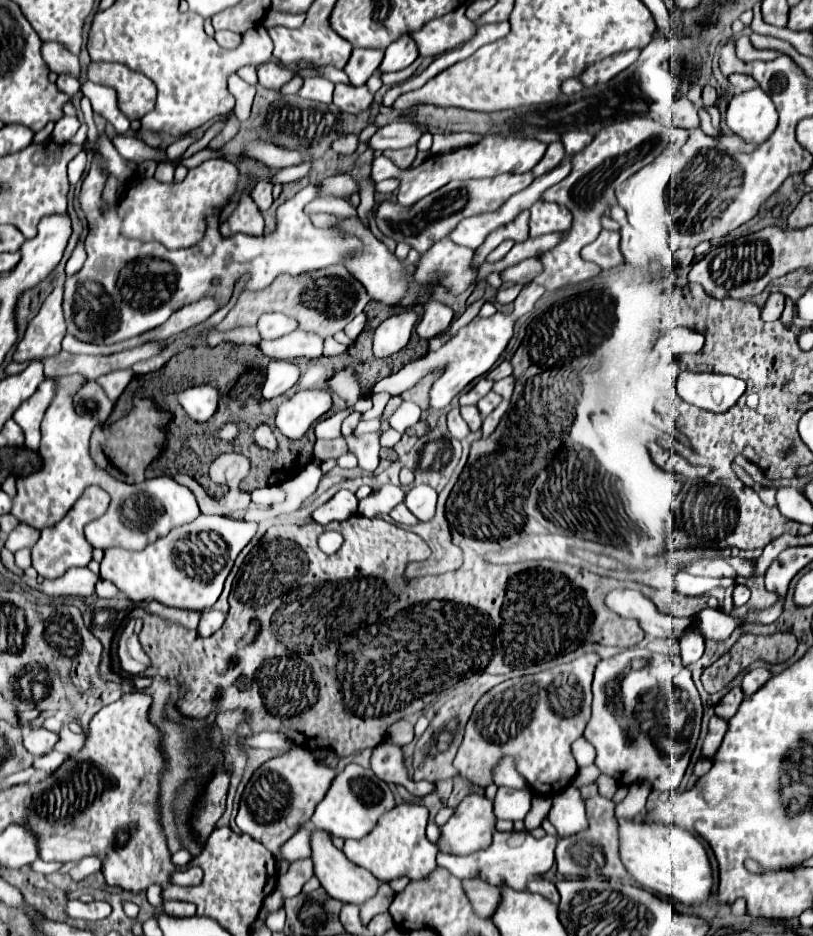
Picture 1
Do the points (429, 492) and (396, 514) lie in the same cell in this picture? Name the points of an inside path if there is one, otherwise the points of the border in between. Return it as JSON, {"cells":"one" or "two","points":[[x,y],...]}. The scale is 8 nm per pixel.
{"cells":"two","points":[[404,502],[404,504],[407,506],[407,509],[409,509],[409,511],[411,511],[411,513],[413,513],[415,517],[417,517],[418,522]]}

